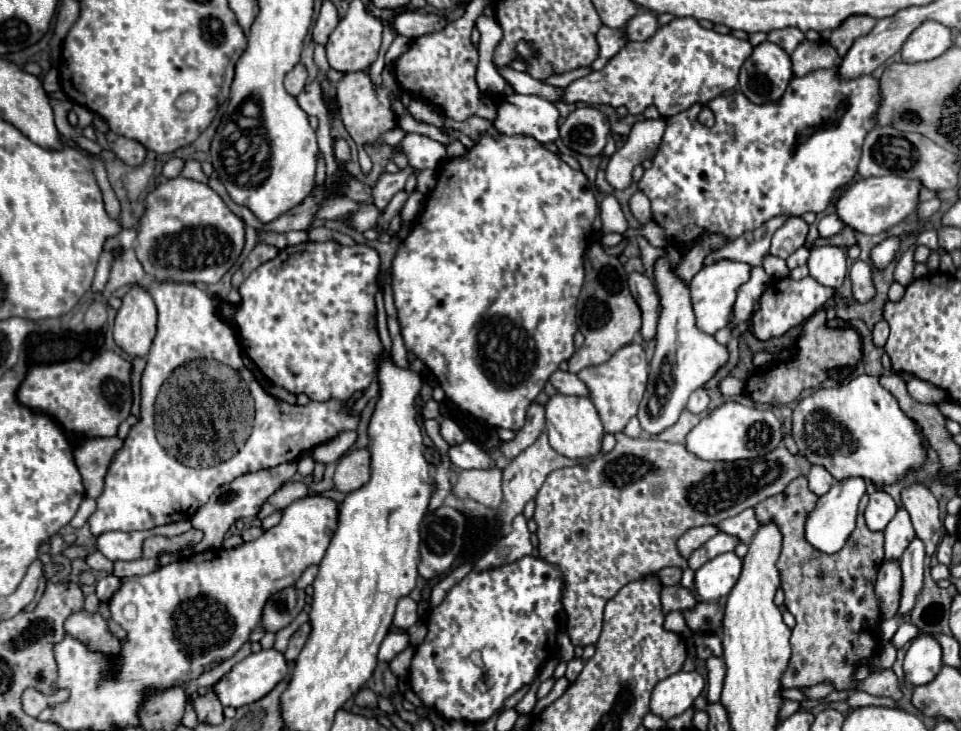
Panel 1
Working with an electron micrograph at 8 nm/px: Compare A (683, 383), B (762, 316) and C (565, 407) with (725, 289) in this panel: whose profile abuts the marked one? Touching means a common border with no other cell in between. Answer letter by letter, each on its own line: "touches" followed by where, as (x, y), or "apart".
A: touches (695, 316)
B: apart
C: apart

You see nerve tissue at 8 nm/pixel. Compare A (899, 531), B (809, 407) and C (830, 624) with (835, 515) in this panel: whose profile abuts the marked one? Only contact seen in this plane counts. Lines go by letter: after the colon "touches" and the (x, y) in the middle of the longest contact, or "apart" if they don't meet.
A: apart
B: touches (853, 478)
C: touches (844, 543)

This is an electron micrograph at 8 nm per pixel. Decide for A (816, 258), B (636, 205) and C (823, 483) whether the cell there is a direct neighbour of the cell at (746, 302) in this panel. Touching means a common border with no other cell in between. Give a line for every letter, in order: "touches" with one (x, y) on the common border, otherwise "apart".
A: apart
B: apart
C: apart

